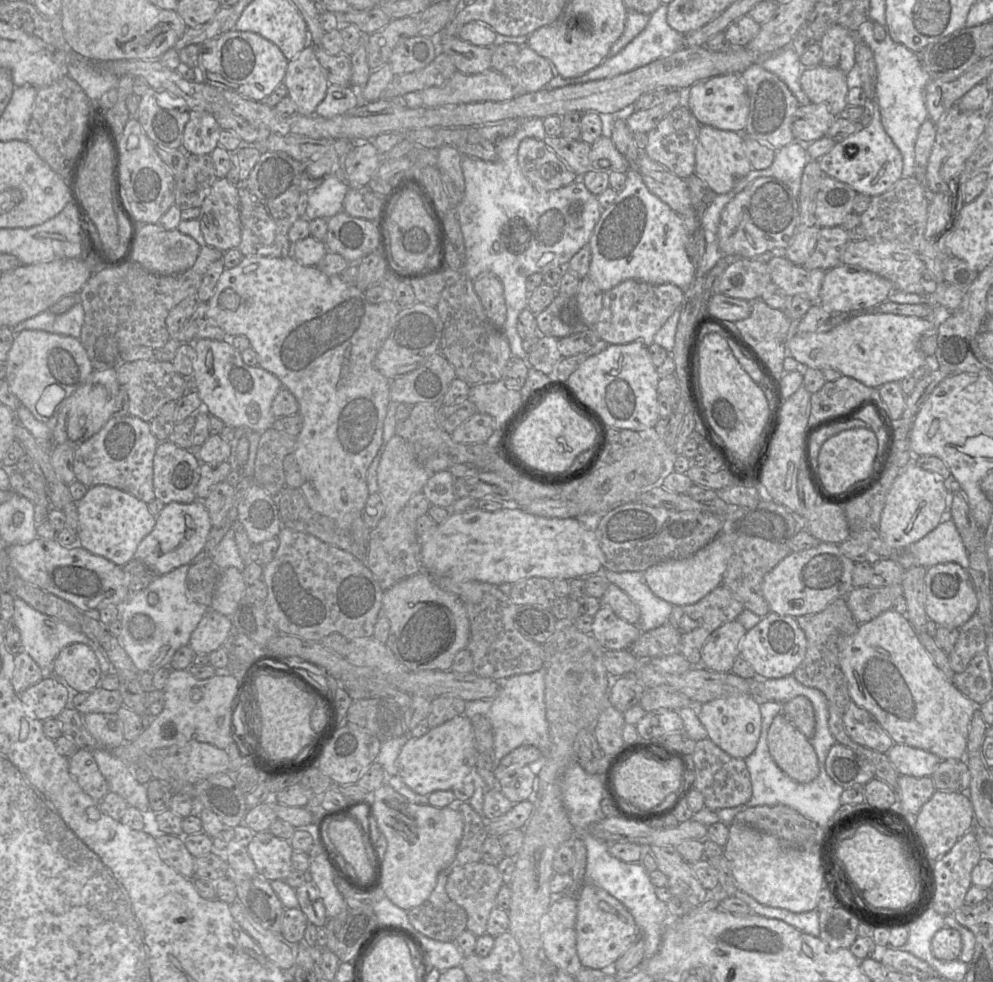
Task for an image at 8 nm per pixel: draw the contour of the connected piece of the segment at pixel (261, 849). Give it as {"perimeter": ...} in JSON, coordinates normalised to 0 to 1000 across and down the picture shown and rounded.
{"perimeter":[[[271,845],[257,848],[249,860],[249,867],[255,876],[259,890],[270,897],[286,896],[295,886],[293,873],[296,868],[291,856],[276,851]]]}

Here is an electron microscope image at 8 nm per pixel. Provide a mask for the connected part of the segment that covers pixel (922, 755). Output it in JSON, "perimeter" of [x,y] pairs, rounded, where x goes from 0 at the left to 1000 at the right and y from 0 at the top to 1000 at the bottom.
{"perimeter":[[[900,758],[893,770],[906,789],[922,792],[938,791],[948,775],[940,767],[910,758]]]}

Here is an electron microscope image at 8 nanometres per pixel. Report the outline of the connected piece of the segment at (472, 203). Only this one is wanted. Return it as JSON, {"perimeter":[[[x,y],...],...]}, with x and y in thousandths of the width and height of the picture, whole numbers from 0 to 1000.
{"perimeter":[[[534,120],[526,123],[519,136],[497,146],[502,157],[501,164],[492,165],[466,158],[464,169],[468,196],[464,206],[459,210],[459,219],[468,249],[466,282],[476,286],[485,278],[496,278],[504,284],[511,314],[506,338],[514,350],[515,360],[529,368],[532,359],[527,355],[527,345],[522,340],[521,327],[525,317],[532,312],[531,283],[540,277],[547,279],[557,272],[570,272],[574,264],[587,251],[593,248],[607,214],[602,200],[596,198],[586,185],[587,179],[581,179],[580,183],[571,189],[549,196],[541,195],[529,180],[521,163],[525,144],[529,141],[548,143],[550,138],[547,121]]]}

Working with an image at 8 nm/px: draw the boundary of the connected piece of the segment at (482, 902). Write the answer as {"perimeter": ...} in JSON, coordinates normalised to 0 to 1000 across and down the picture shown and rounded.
{"perimeter":[[[482,877],[461,882],[455,886],[449,899],[449,908],[459,921],[470,930],[470,946],[480,954],[489,950],[494,928],[499,924],[499,916],[507,901],[502,883]]]}

